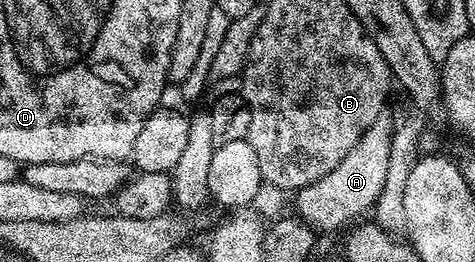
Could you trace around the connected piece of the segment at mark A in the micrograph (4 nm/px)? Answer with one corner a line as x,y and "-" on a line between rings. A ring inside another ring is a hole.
383,111
379,118
375,118
363,138
359,138
359,142
355,142
351,150
347,150
347,158
343,158
343,162
339,162
335,170
323,174
323,178
307,186
296,189
296,215
310,228
321,233
333,232
344,224
352,225
360,221
364,217
361,215
364,212
366,215
377,203
383,190
383,182
387,182
387,161
391,158
391,138
395,121
389,115
388,111

